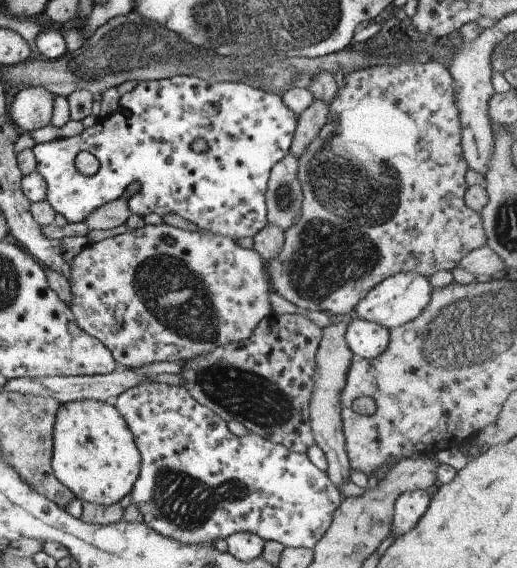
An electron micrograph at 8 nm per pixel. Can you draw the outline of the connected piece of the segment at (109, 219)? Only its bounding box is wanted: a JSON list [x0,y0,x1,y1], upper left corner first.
[85,182,140,229]

